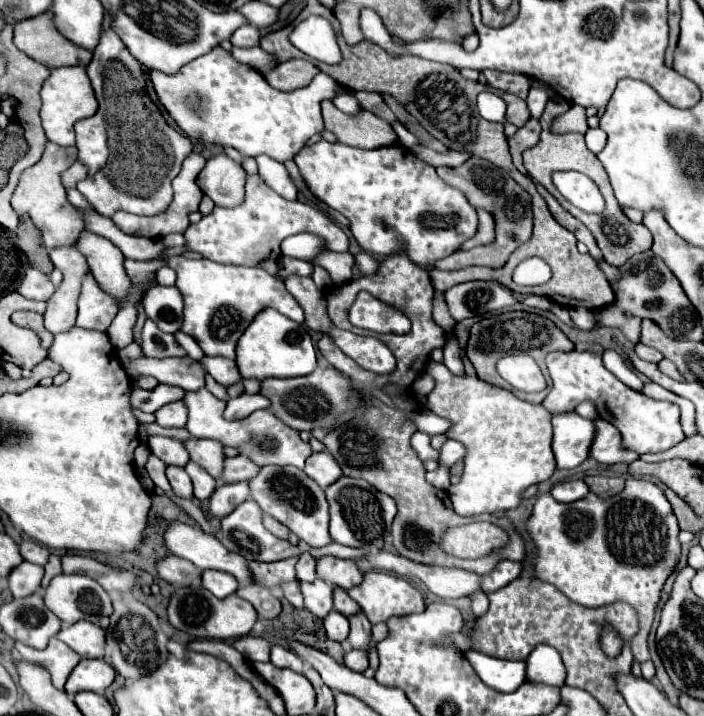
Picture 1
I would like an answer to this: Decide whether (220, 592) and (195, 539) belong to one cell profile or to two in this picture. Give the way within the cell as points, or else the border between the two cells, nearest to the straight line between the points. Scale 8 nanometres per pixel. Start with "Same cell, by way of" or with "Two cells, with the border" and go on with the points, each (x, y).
Two cells, with the border (203, 571), (213, 569), (220, 570), (221, 572), (227, 572), (227, 574), (231, 574), (231, 576), (234, 576), (238, 580), (240, 587)

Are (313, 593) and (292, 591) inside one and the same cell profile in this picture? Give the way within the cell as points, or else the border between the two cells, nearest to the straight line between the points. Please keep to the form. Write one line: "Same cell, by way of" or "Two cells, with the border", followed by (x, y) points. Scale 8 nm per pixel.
Two cells, with the border (299, 581), (299, 586), (301, 587), (301, 592), (304, 598), (304, 607)

